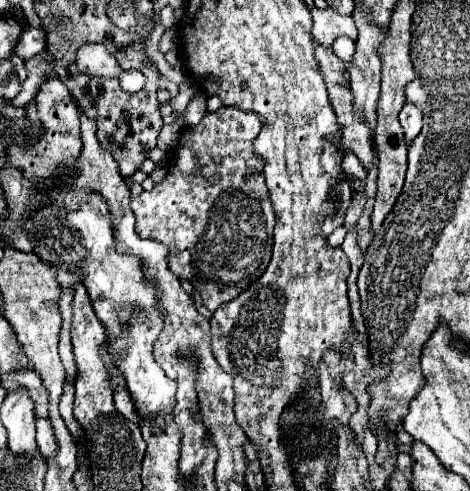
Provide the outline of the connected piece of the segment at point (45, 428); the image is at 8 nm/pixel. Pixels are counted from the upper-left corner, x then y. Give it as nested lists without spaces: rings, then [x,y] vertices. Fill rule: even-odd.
[[[36,419],[36,441],[38,441],[38,447],[40,447],[40,453],[44,457],[52,457],[56,453],[56,439],[54,439],[54,433],[52,433],[52,427],[48,421],[44,419]]]

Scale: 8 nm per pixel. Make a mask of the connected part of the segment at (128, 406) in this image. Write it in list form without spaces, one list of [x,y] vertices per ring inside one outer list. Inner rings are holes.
[[[116,389],[114,393],[114,403],[116,403],[116,409],[130,421],[136,421],[140,423],[140,415],[136,415],[136,407],[132,405],[132,399],[128,395],[126,389]]]

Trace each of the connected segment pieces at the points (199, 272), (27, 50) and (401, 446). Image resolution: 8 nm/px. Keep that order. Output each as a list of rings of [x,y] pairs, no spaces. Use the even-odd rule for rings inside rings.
[[[222,106],[219,110],[213,113],[206,113],[204,119],[194,125],[194,127],[186,127],[180,135],[180,141],[178,145],[172,149],[172,161],[170,161],[170,173],[168,177],[154,185],[152,191],[142,191],[142,195],[138,197],[132,197],[132,211],[136,215],[136,231],[140,237],[144,239],[156,239],[160,243],[164,243],[168,249],[170,249],[170,257],[168,257],[168,265],[172,269],[174,275],[178,275],[180,279],[188,279],[202,295],[202,299],[206,299],[206,305],[210,309],[218,307],[218,305],[224,305],[228,301],[232,301],[234,297],[238,297],[246,287],[250,287],[268,267],[270,263],[270,257],[272,257],[272,229],[274,229],[274,211],[272,211],[272,203],[270,203],[270,197],[268,197],[268,189],[264,185],[263,166],[261,160],[258,159],[258,155],[254,153],[254,139],[258,137],[262,124],[258,115],[252,112],[242,111],[235,107]]]
[[[26,27],[19,38],[16,55],[22,57],[22,59],[38,55],[44,49],[44,45],[46,45],[45,38],[46,34],[42,29]]]
[[[398,423],[396,425],[396,449],[398,451],[406,451],[406,453],[410,453],[410,443],[412,443],[414,439],[404,431],[404,427],[402,427],[402,423]]]

